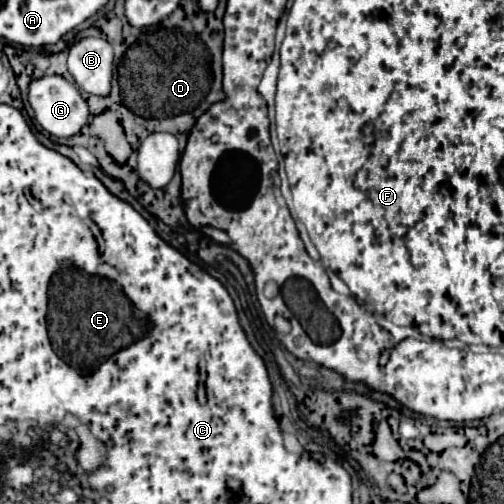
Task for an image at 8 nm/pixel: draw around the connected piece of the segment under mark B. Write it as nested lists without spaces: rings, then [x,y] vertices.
[[[83,38],[73,44],[69,48],[67,68],[81,90],[101,98],[111,94],[115,56],[105,38]]]

